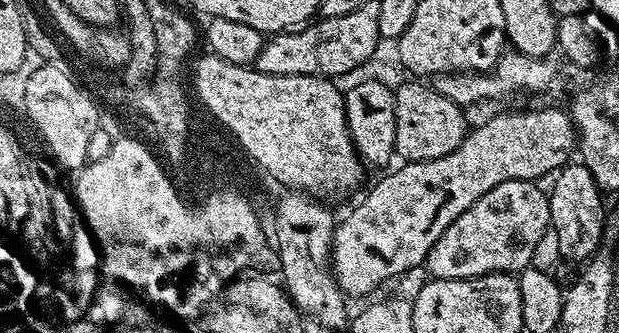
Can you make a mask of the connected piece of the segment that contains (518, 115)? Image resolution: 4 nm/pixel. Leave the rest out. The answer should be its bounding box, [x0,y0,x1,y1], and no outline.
[331,106,577,296]

